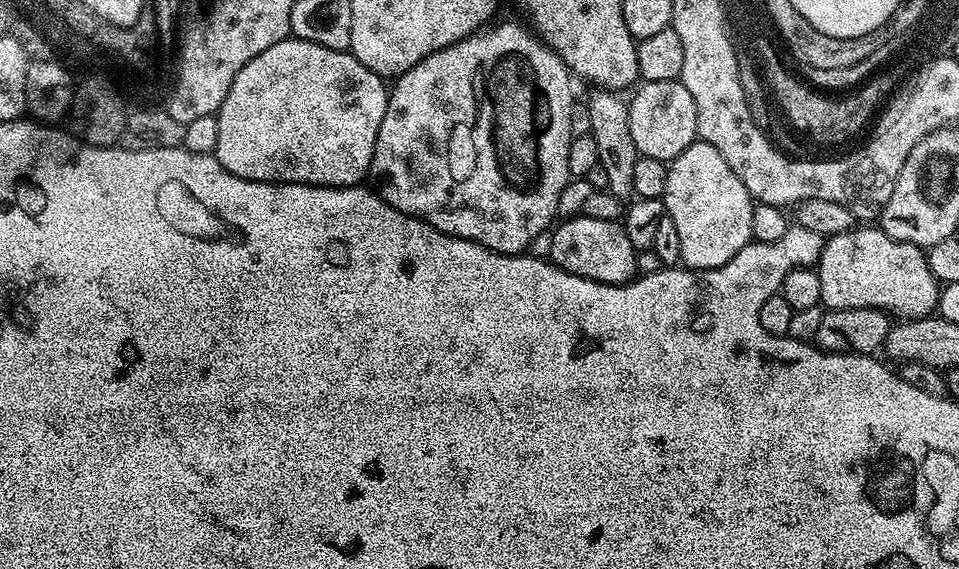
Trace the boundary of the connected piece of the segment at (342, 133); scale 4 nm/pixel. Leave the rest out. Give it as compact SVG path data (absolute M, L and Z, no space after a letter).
M289 38L270 46L270 50L262 50L258 58L250 58L242 70L238 70L238 78L230 86L230 94L226 94L226 102L222 102L220 111L216 113L218 122L218 142L214 153L216 160L232 176L247 180L262 180L266 184L316 184L319 188L354 188L367 177L370 162L374 158L374 142L378 142L378 126L382 126L382 117L386 114L386 102L389 89L384 88L385 81L374 70L362 66L351 51L339 52L326 46L318 46L314 42Z

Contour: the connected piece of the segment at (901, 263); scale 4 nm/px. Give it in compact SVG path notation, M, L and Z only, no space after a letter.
M860 226L853 231L827 237L818 261L818 273L821 282L820 304L828 310L879 308L881 312L887 312L896 318L919 318L933 315L940 303L941 285L930 270L925 249L890 238L876 226Z

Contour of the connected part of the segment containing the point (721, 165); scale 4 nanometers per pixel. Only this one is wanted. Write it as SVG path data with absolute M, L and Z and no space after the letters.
M703 142L691 144L668 164L662 199L666 215L674 218L685 268L699 270L722 266L753 239L753 198L746 186L742 186L742 178L726 166L726 158L722 158L714 146Z

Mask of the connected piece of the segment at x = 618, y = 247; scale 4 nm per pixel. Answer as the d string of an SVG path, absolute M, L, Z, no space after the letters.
M577 214L560 223L551 229L552 241L547 257L556 267L603 284L626 284L637 275L638 250L630 242L630 238L626 238L623 223L590 218L583 214Z

